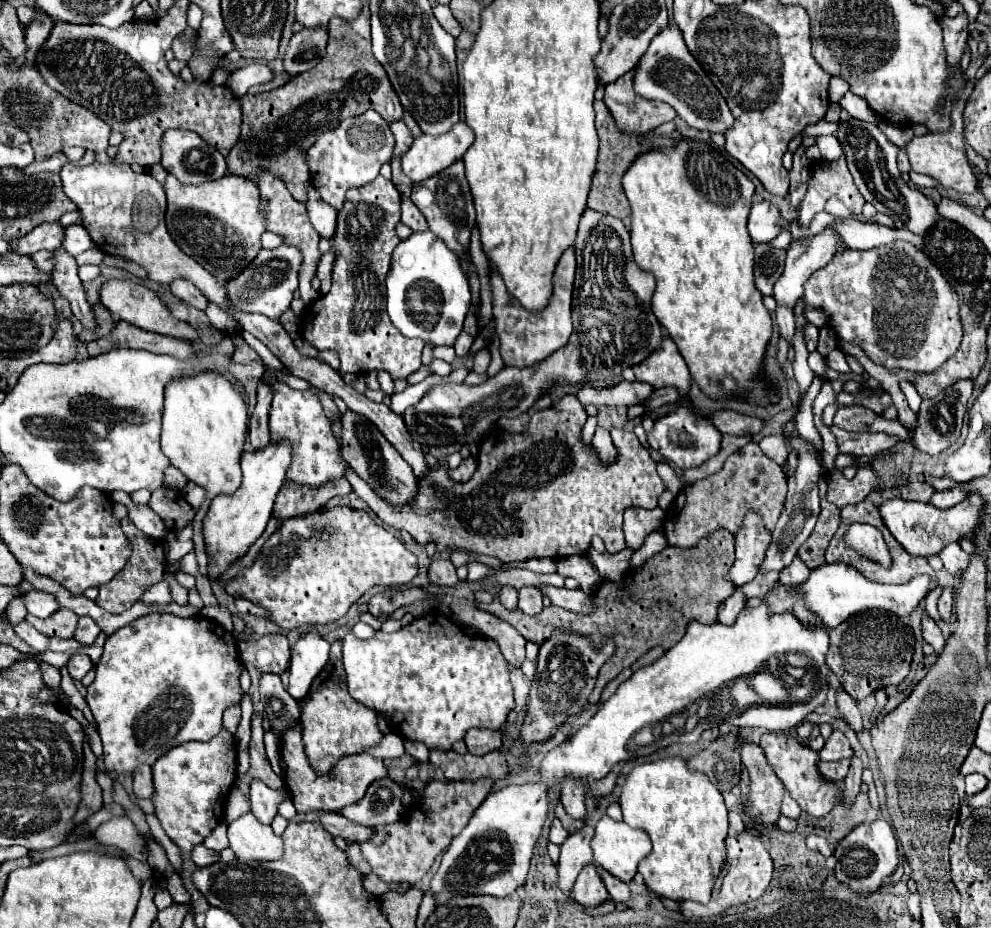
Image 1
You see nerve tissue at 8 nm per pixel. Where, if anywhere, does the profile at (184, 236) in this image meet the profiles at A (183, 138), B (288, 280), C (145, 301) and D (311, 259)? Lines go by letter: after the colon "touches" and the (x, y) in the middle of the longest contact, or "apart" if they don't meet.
A: touches (195, 185)
B: touches (244, 268)
C: apart
D: touches (261, 204)

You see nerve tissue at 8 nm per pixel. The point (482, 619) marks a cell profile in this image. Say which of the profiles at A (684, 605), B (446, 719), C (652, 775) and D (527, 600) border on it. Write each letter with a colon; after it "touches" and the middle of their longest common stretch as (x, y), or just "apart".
A: touches (505, 622)
B: touches (498, 647)
C: apart
D: apart

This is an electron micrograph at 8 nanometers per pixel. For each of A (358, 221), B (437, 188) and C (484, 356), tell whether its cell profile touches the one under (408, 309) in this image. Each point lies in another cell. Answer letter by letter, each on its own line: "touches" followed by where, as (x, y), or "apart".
A: touches (386, 302)
B: touches (451, 250)
C: apart

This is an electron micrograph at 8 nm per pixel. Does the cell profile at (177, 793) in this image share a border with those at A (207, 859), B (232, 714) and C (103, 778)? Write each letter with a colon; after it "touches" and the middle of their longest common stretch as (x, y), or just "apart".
A: touches (195, 846)
B: touches (228, 731)
C: apart

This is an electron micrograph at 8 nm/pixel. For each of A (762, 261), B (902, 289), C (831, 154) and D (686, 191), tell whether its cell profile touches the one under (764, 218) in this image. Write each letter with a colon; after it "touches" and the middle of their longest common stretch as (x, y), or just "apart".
A: touches (762, 242)
B: apart
C: apart
D: touches (746, 224)

